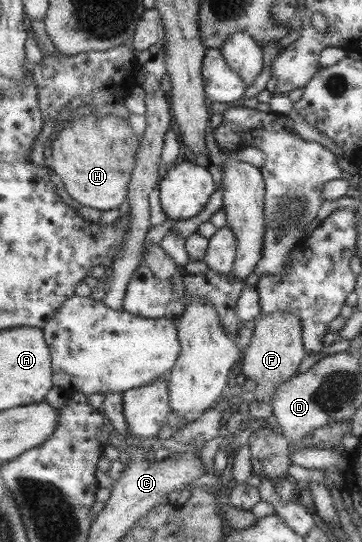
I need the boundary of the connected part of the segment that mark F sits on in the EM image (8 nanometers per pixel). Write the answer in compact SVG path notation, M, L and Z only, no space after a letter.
M285 311L260 317L256 321L251 343L245 352L243 374L256 383L255 399L259 403L265 402L272 405L272 394L278 390L278 387L298 375L296 371L300 363L309 354L305 347L300 317L295 313L285 313Z

